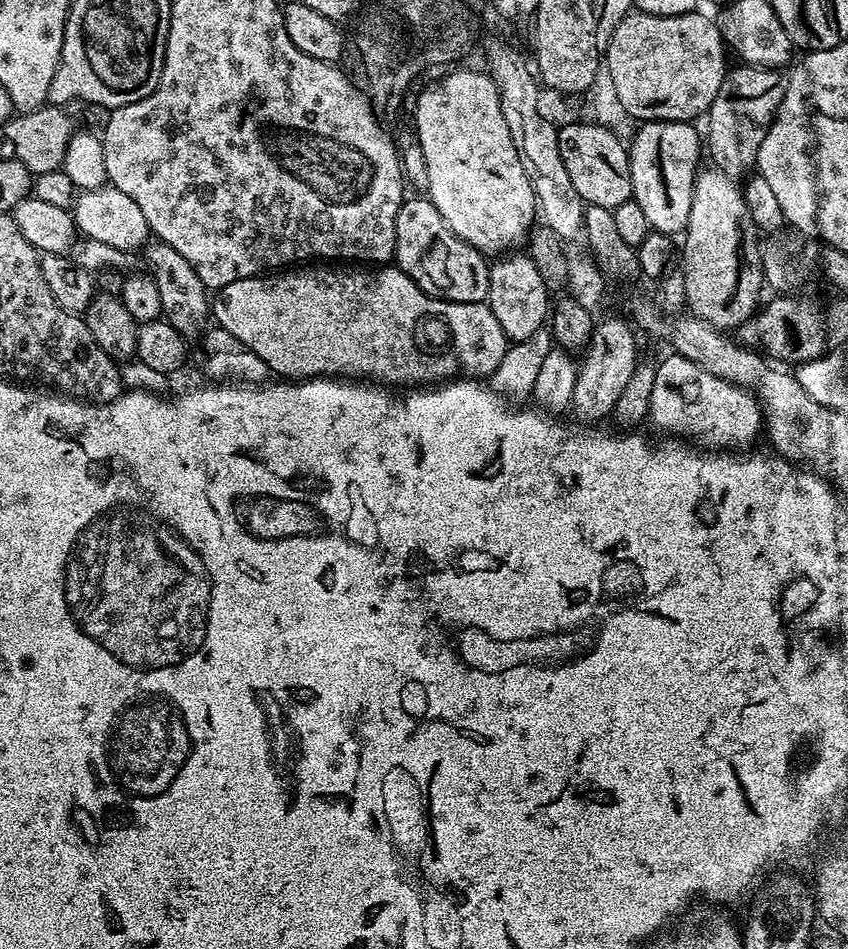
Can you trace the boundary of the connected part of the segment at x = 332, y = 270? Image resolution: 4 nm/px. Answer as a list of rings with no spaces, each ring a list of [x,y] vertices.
[[[300,266],[295,270],[280,270],[275,274],[261,274],[259,276],[251,276],[250,278],[242,278],[238,282],[230,282],[226,286],[220,288],[213,297],[212,300],[212,316],[216,321],[215,323],[227,330],[227,332],[234,338],[238,338],[238,342],[242,342],[248,349],[250,349],[254,355],[258,358],[262,358],[262,362],[266,362],[266,366],[273,373],[276,372],[277,377],[280,378],[363,378],[368,382],[383,382],[388,386],[420,386],[425,382],[447,382],[453,378],[459,377],[463,374],[465,377],[472,378],[488,378],[491,377],[492,373],[495,371],[496,367],[502,362],[503,356],[506,354],[510,341],[508,335],[502,330],[502,326],[498,326],[498,318],[494,318],[494,314],[489,310],[487,303],[483,304],[455,304],[449,300],[440,300],[436,296],[427,296],[424,291],[418,287],[414,281],[412,281],[401,268],[395,266],[380,266],[375,270],[368,270],[372,272],[347,272],[346,269],[340,268],[344,266],[320,266],[324,268],[308,268],[312,266]]]

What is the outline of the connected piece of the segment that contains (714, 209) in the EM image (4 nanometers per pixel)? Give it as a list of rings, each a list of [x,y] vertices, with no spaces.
[[[715,166],[706,168],[697,171],[694,182],[694,202],[690,202],[690,218],[682,233],[682,239],[684,239],[682,275],[686,286],[684,298],[692,315],[712,323],[715,328],[736,330],[753,317],[761,303],[760,288],[765,287],[764,271],[760,261],[762,240],[761,237],[756,237],[758,229],[744,201],[741,185]]]

